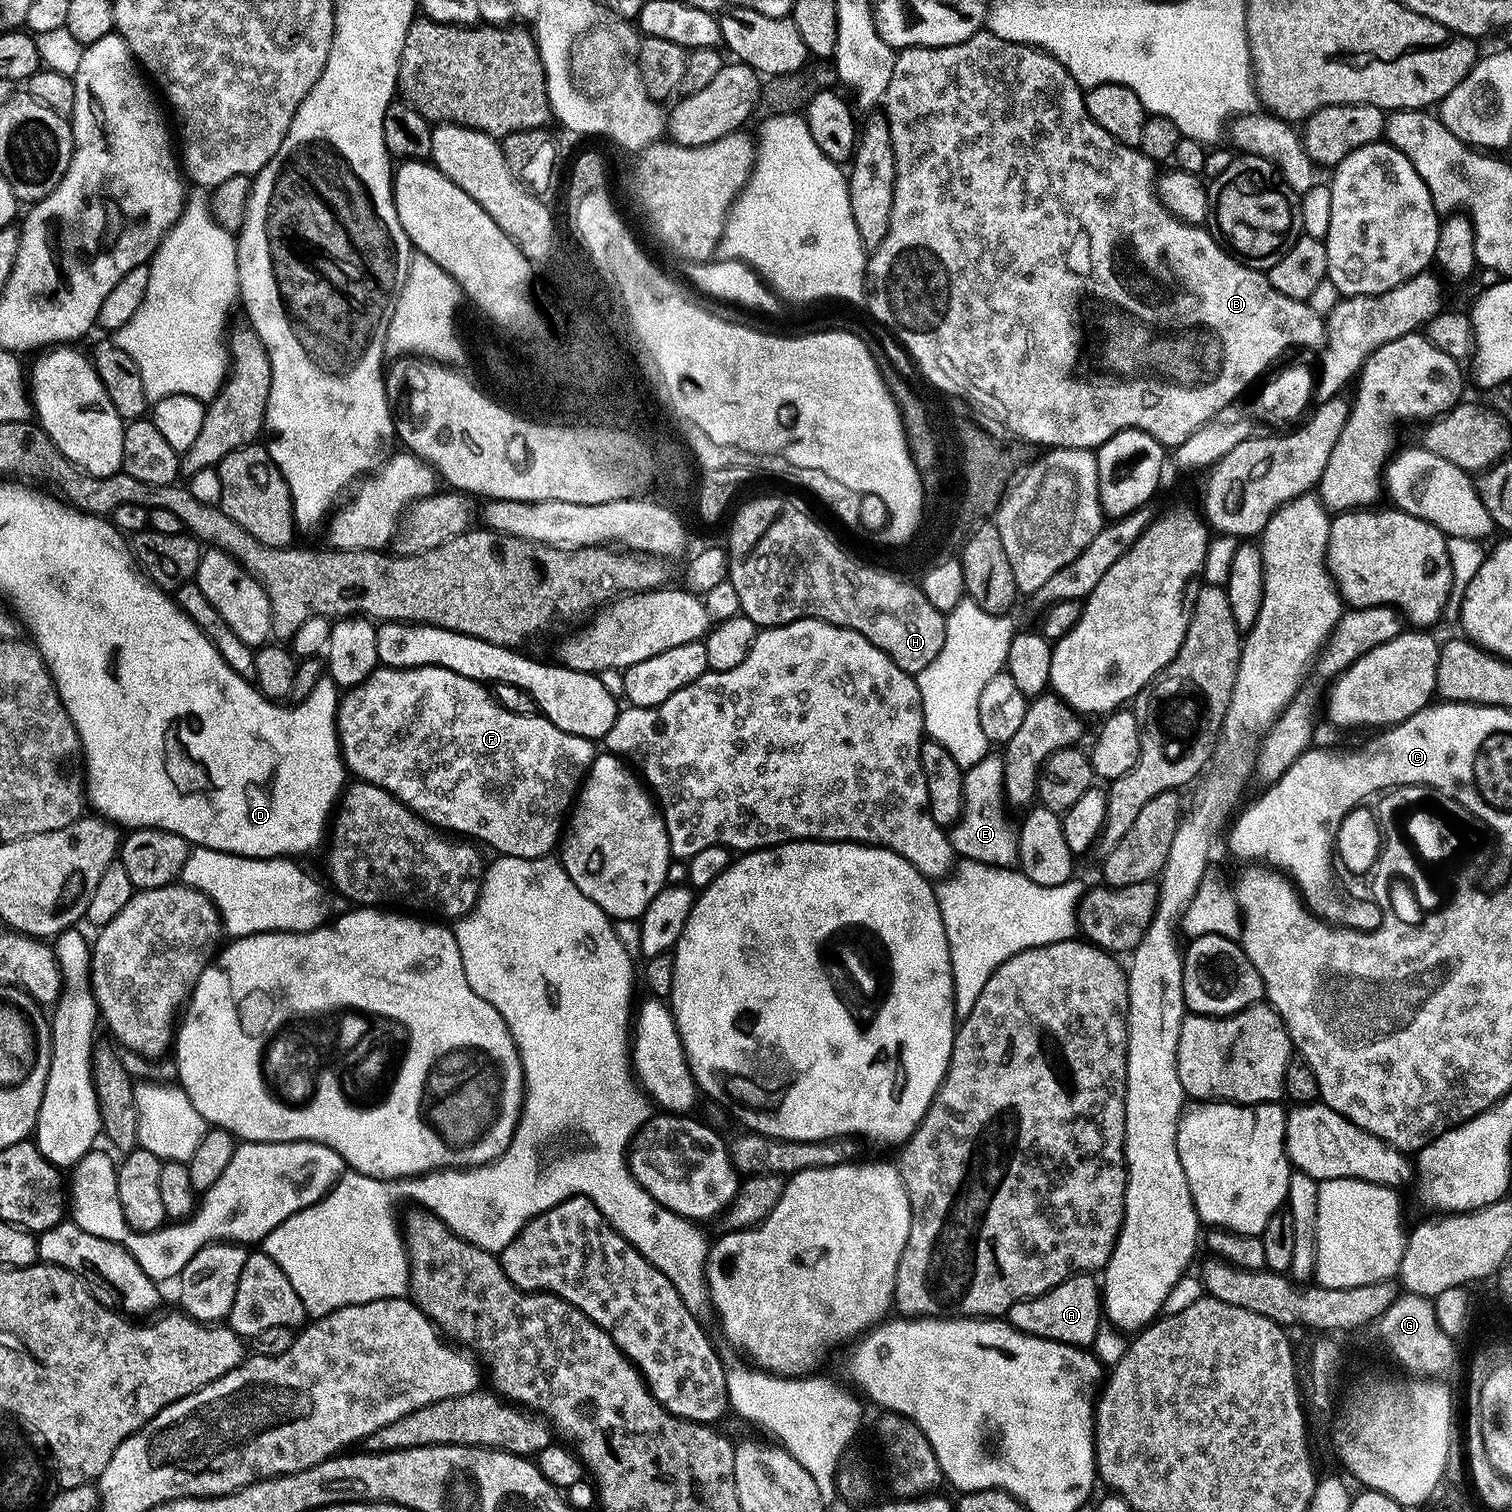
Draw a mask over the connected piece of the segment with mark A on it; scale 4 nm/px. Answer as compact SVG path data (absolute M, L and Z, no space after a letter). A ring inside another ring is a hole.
M1092 1274L1075 1276L1062 1286L1047 1292L1036 1300L1024 1300L1008 1311L1007 1323L1028 1336L1037 1336L1043 1340L1057 1340L1060 1344L1069 1344L1075 1348L1091 1349L1092 1343L1100 1336L1102 1324L1102 1288L1097 1277Z

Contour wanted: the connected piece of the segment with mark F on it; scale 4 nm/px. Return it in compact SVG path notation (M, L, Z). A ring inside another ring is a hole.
M378 667L364 684L343 693L339 705L340 715L336 717L336 727L340 730L340 751L344 753L345 765L357 781L373 784L386 790L391 799L401 800L411 812L421 816L437 830L455 834L460 838L471 838L483 845L485 849L486 847L493 848L500 856L527 860L542 860L551 857L555 853L552 851L555 848L557 851L561 843L562 833L566 828L566 817L571 813L588 771L592 769L592 764L596 761L597 745L586 738L578 738L574 734L566 734L558 730L558 726L554 726L542 715L510 714L510 710L502 707L495 695L484 688L487 687L481 681L462 678L462 674L454 674L454 670L445 668Z

